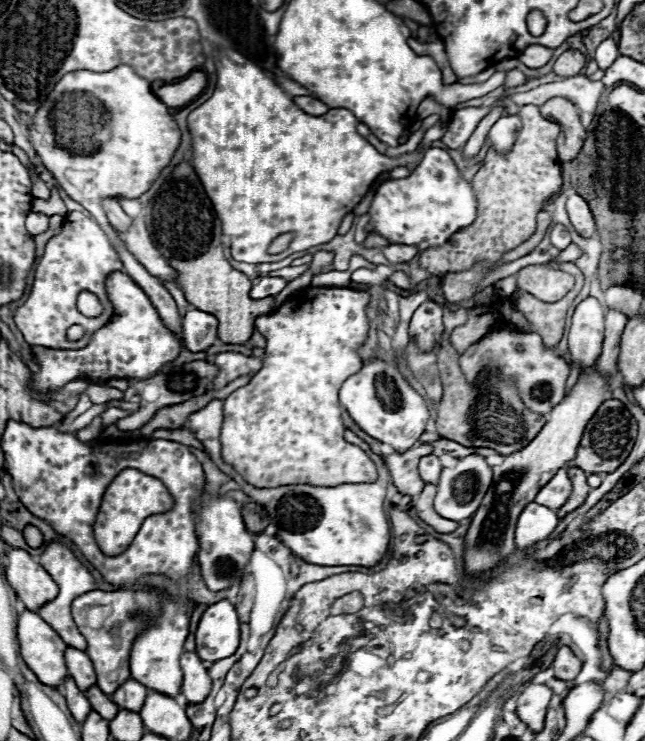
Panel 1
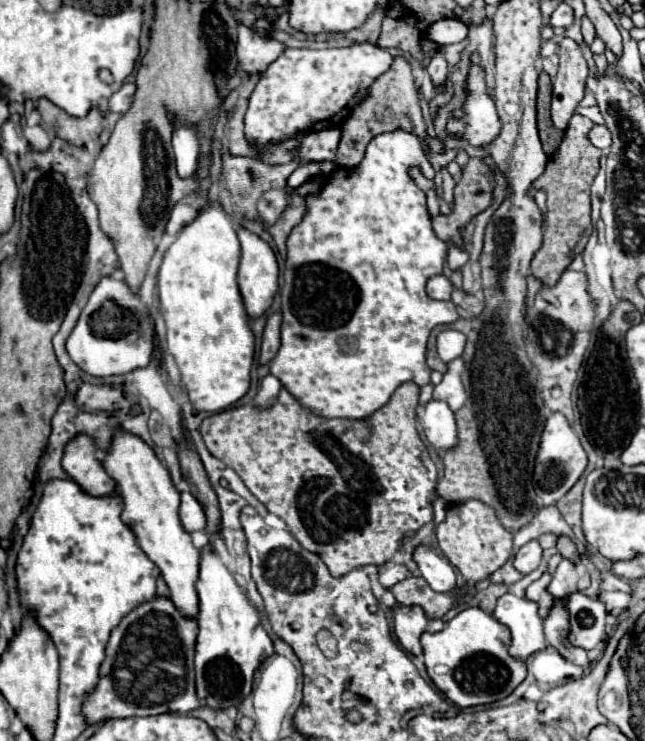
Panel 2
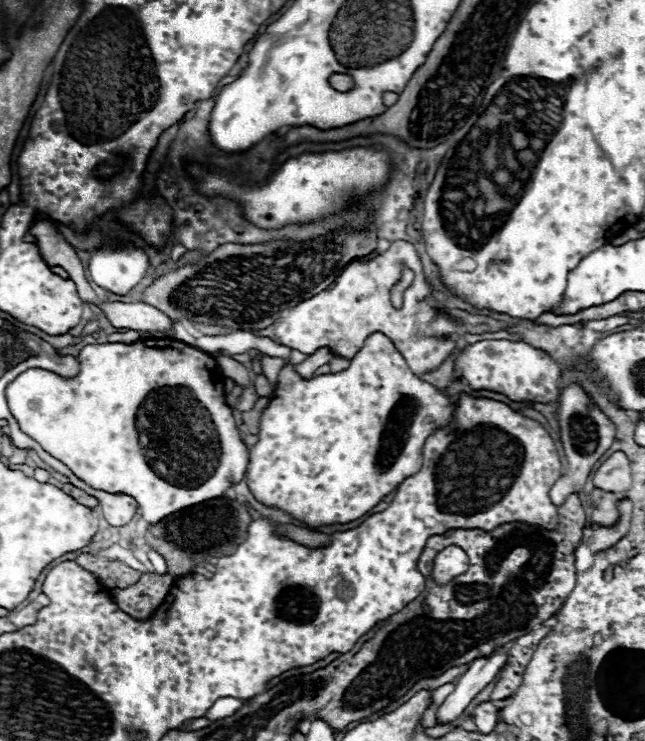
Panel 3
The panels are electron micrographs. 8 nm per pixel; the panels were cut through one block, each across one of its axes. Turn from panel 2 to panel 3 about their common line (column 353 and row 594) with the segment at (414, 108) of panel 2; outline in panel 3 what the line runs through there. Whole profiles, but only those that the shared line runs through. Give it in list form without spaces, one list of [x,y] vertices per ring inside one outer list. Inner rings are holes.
[[[142,574],[142,578],[128,588],[112,588],[108,590],[114,602],[132,618],[146,620],[154,614],[158,604],[166,598],[170,588],[174,586],[174,576],[170,574]]]

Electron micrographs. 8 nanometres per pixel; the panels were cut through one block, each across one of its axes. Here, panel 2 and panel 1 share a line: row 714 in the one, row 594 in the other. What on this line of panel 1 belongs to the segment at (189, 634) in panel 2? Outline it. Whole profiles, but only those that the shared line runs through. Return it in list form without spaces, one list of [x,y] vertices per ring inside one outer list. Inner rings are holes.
[[[86,592],[82,596],[78,596],[72,602],[72,616],[74,622],[78,626],[78,630],[82,632],[82,636],[88,642],[88,656],[94,662],[96,668],[96,676],[98,676],[98,688],[104,694],[112,694],[124,680],[128,680],[130,676],[130,668],[128,668],[128,656],[130,656],[130,646],[134,642],[134,638],[144,630],[146,622],[154,616],[158,616],[158,598],[150,592]],[[90,606],[110,606],[110,614],[104,618],[102,626],[92,630],[88,626],[86,620],[86,608]]]

